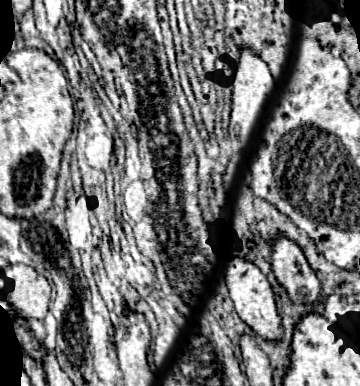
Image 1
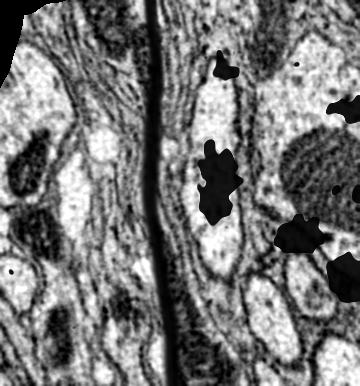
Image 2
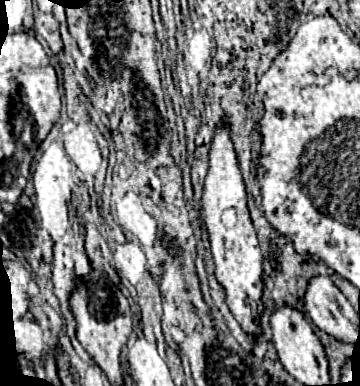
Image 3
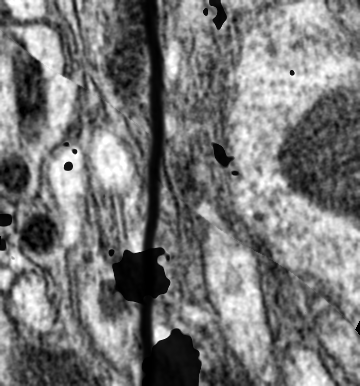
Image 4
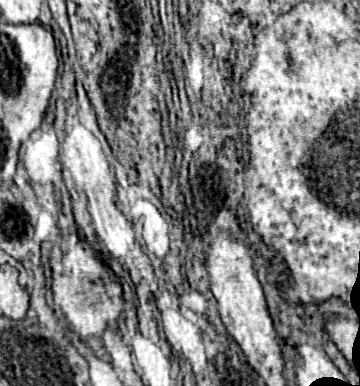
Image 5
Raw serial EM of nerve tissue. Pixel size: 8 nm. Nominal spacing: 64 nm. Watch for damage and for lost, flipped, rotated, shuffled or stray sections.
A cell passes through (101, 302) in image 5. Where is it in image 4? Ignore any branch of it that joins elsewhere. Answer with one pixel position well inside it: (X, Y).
(109, 304)

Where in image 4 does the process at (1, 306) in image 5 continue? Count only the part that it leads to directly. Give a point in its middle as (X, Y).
(33, 310)

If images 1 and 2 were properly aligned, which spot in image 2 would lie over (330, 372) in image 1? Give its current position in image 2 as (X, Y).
(345, 383)

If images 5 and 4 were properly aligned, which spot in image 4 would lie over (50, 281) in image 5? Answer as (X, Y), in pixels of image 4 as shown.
(75, 290)

